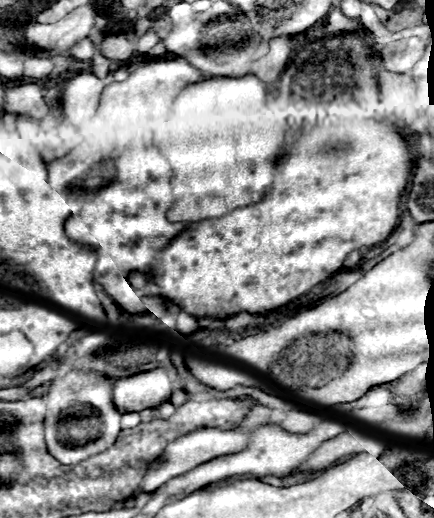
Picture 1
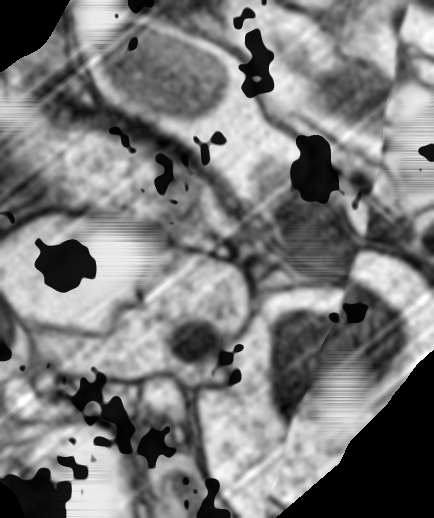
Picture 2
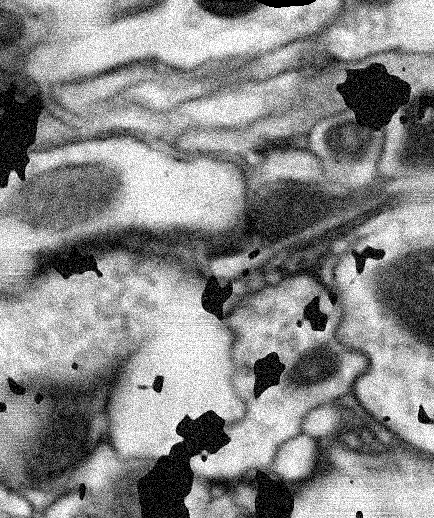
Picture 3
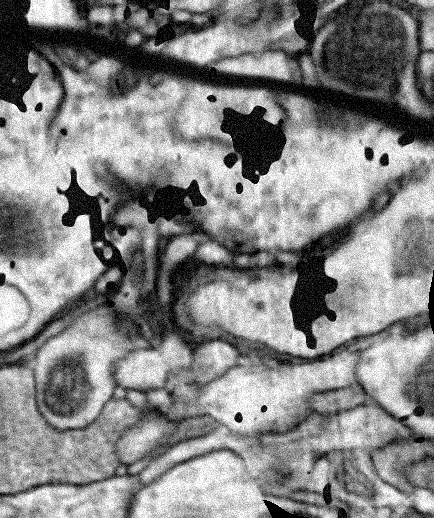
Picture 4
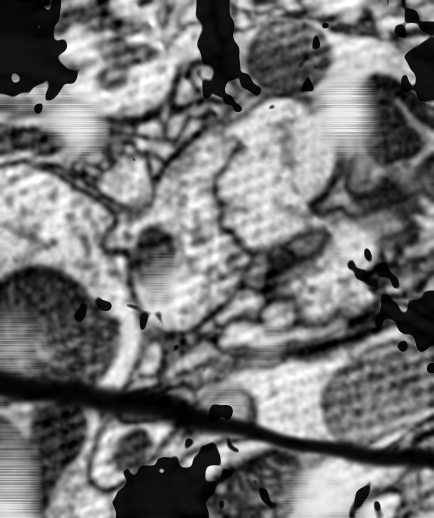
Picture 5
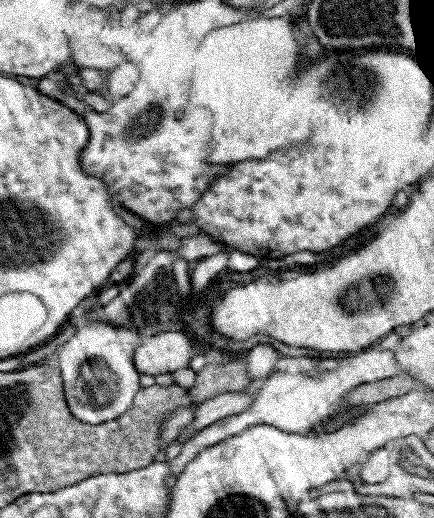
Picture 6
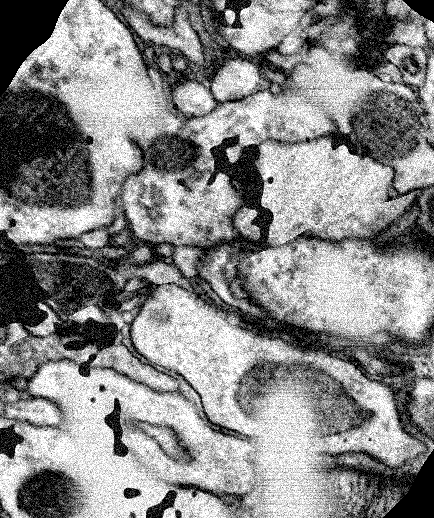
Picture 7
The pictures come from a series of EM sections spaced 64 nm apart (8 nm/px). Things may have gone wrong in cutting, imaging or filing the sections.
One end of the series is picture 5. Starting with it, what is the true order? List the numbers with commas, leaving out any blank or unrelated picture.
5, 2, 7, 3, 1, 6, 4

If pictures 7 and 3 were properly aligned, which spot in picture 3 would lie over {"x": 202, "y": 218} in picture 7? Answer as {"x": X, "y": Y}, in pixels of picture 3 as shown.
{"x": 258, "y": 322}

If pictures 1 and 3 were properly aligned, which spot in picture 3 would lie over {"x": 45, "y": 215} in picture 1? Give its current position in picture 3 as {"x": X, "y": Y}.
{"x": 386, "y": 373}

